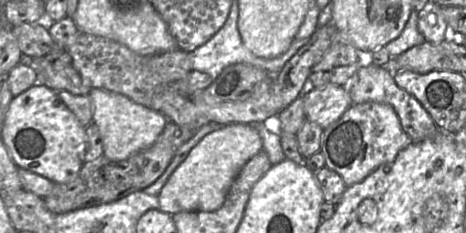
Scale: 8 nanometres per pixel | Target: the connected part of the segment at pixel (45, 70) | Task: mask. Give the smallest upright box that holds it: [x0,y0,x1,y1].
[32,57,92,95]

